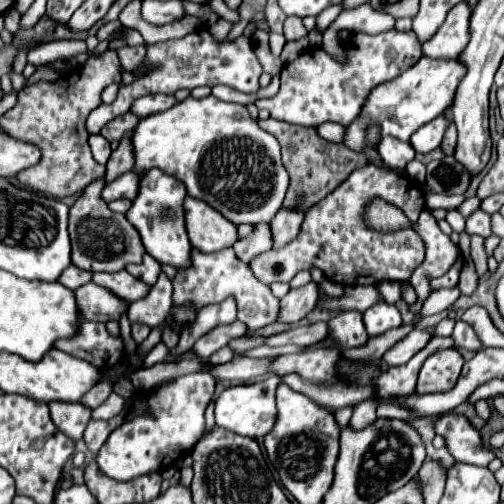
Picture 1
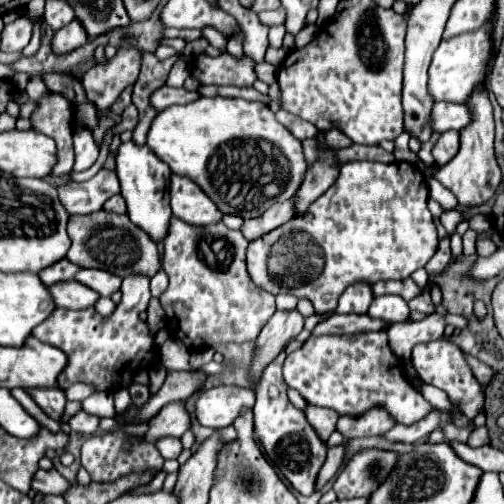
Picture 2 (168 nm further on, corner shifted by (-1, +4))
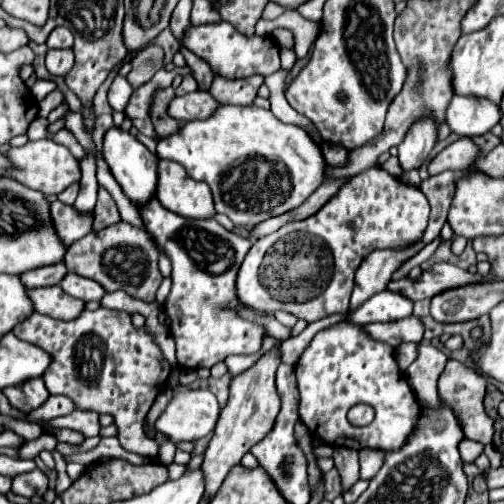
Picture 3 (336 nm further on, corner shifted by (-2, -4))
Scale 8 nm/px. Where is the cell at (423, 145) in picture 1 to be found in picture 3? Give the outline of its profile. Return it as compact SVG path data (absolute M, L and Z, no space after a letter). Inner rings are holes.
M455 96L447 108L447 124L459 136L483 136L501 120L499 104L477 96Z

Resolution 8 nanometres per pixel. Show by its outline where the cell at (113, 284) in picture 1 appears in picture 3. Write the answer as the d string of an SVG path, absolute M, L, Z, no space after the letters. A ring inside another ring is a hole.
M69 272L63 280L61 280L61 288L73 296L73 298L79 298L83 302L91 302L91 300L101 300L105 290L101 288L101 284L97 284L95 280L89 280L89 278L83 278L83 276L77 276L73 272Z

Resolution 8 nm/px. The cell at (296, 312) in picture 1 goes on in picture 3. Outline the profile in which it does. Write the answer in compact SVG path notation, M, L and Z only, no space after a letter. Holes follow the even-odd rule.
M273 348L253 368L249 368L247 372L233 378L227 406L221 410L219 422L215 426L215 436L211 438L211 442L205 450L205 460L201 466L205 472L205 484L207 484L205 494L211 494L211 496L217 494L217 490L223 484L223 480L227 478L229 470L233 466L237 466L241 462L241 458L273 428L273 422L281 408L281 400L275 390L275 370L279 364L281 364L279 352L277 352L277 348Z

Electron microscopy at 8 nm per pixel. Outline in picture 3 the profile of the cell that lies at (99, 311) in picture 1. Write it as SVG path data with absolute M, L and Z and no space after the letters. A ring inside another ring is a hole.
M47 286L47 288L33 288L27 290L27 296L33 304L33 310L45 316L53 316L59 320L73 320L77 314L83 312L83 302L73 300L61 292L61 286Z

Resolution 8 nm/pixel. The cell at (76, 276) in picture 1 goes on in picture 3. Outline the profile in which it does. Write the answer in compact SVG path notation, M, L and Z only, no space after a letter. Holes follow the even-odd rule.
M63 262L49 264L49 266L41 266L41 268L33 268L29 272L23 272L21 284L25 284L25 288L53 286L53 284L59 284L65 274L67 274L67 268Z

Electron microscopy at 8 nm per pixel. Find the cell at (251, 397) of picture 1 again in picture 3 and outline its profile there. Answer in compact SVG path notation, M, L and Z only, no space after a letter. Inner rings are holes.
M177 390L155 420L155 430L169 442L195 442L207 436L219 416L217 398L209 390Z

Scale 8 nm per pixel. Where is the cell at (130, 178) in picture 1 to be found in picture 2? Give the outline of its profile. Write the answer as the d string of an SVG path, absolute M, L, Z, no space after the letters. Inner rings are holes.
M102 168L88 182L70 182L58 188L60 200L68 214L90 214L104 206L110 196L120 194L120 182L116 170Z

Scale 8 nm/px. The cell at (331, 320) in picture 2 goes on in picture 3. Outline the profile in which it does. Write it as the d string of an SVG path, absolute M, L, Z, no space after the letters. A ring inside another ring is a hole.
M409 316L409 318L403 318L403 320L395 320L395 322L385 322L385 324L365 324L365 330L375 340L387 342L393 348L397 348L401 342L419 344L423 340L425 326L423 326L421 318Z

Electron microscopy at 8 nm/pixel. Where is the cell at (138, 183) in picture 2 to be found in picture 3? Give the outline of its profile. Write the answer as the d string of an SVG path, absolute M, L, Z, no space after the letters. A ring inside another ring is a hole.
M111 126L103 138L103 156L105 156L105 162L109 164L111 174L121 184L123 192L135 206L145 204L145 200L149 200L149 196L155 194L155 186L157 186L155 176L157 176L159 158L155 154L151 154L133 134L121 130L119 126Z

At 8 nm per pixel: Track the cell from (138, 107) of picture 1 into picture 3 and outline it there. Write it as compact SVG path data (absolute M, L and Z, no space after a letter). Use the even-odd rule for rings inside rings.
M197 90L185 96L177 96L171 106L169 106L169 114L175 120L181 122L191 122L191 120L207 120L209 116L215 114L215 110L221 104L205 90Z

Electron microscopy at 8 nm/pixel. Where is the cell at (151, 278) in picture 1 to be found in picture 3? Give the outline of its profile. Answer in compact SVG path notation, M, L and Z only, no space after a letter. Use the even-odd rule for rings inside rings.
M100 307L95 311L83 310L75 320L67 322L33 312L33 316L19 322L11 332L51 356L51 364L43 376L51 394L71 398L77 410L113 416L117 438L127 452L145 458L157 456L159 446L145 436L143 420L155 396L165 388L171 366L145 326L135 328L127 312Z

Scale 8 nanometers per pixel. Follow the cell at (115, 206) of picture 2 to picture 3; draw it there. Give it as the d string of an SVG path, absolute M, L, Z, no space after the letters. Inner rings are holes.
M99 188L99 198L97 198L97 206L93 210L93 230L99 232L111 224L117 224L121 220L119 210L111 198L111 194L105 188Z

